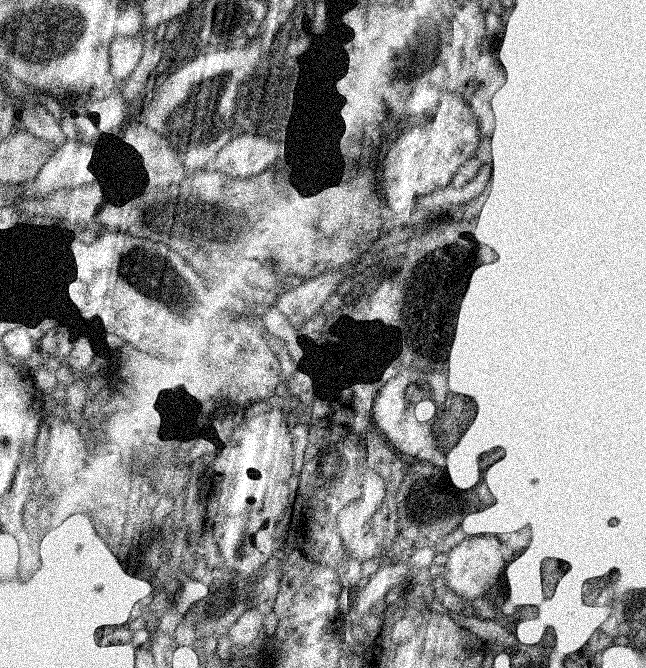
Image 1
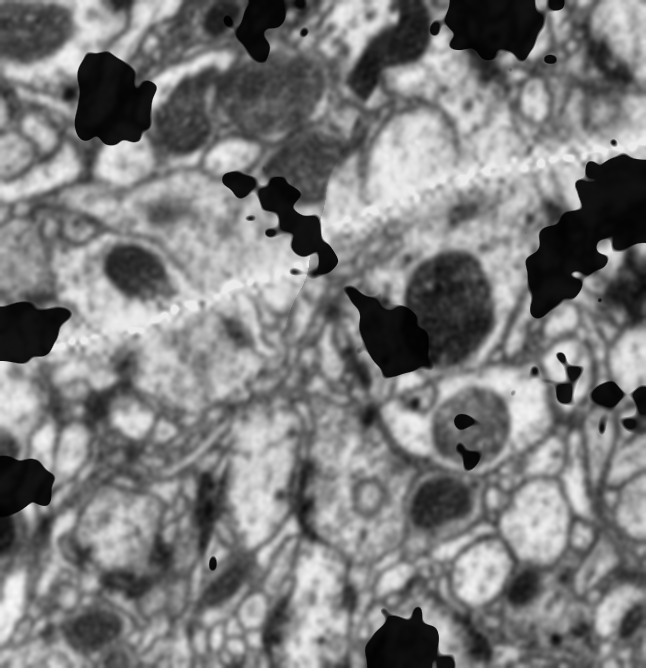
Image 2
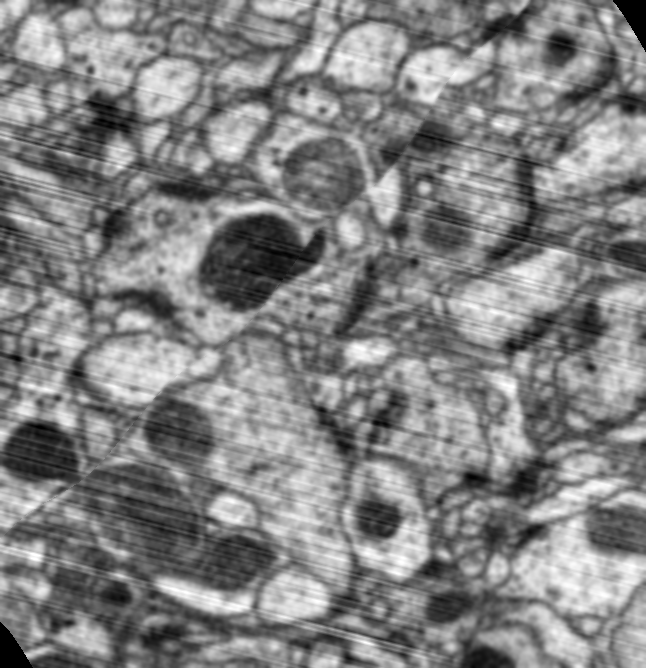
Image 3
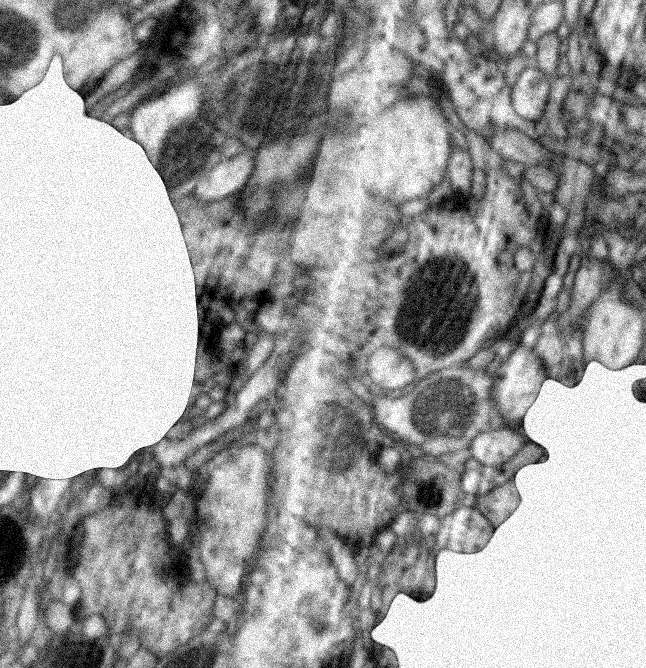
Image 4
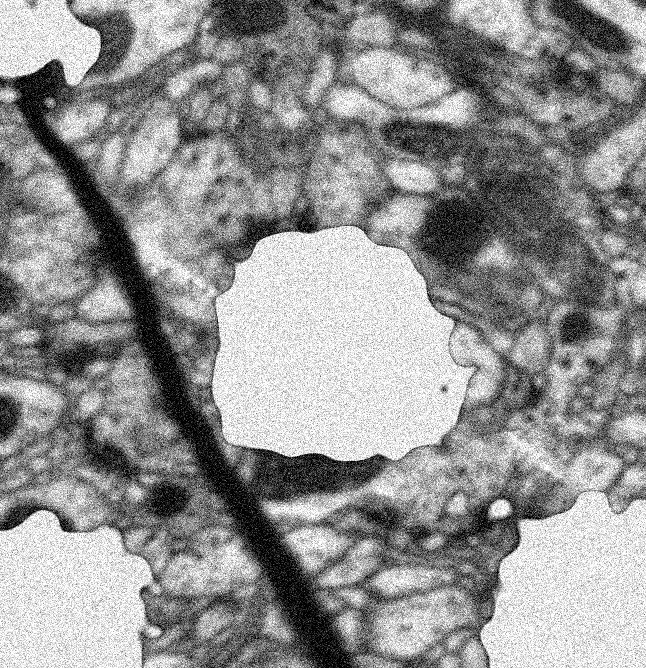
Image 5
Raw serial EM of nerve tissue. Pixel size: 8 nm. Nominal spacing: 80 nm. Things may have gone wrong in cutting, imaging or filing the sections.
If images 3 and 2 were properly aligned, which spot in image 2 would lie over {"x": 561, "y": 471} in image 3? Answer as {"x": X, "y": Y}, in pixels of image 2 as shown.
{"x": 74, "y": 443}

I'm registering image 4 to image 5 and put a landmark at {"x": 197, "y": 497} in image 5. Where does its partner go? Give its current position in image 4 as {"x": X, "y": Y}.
{"x": 435, "y": 476}

